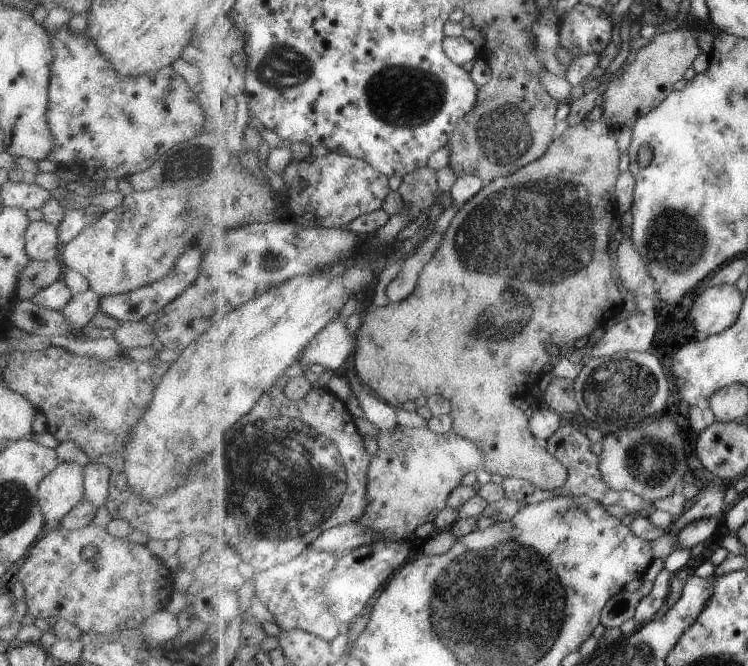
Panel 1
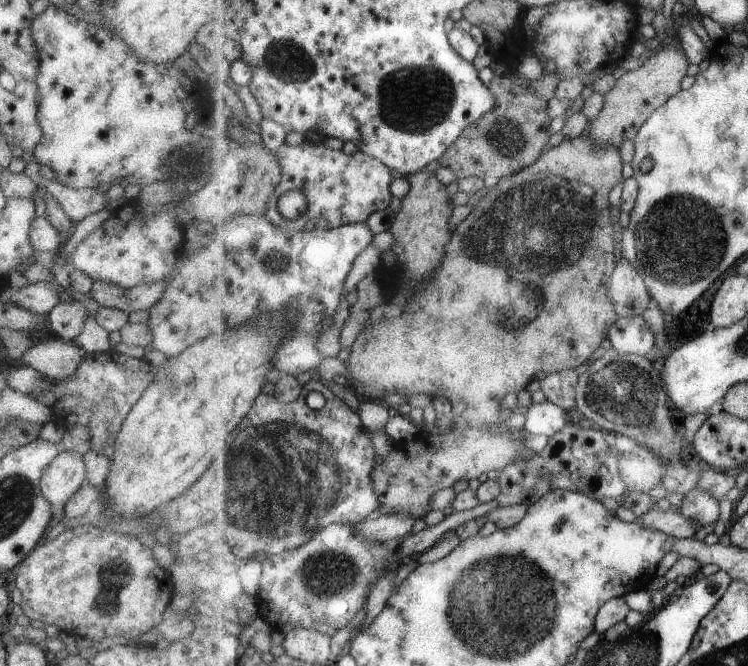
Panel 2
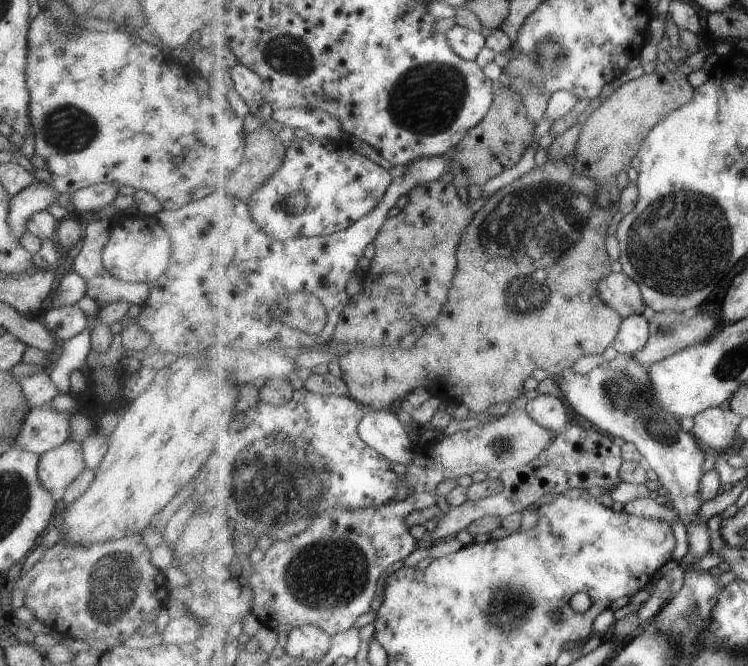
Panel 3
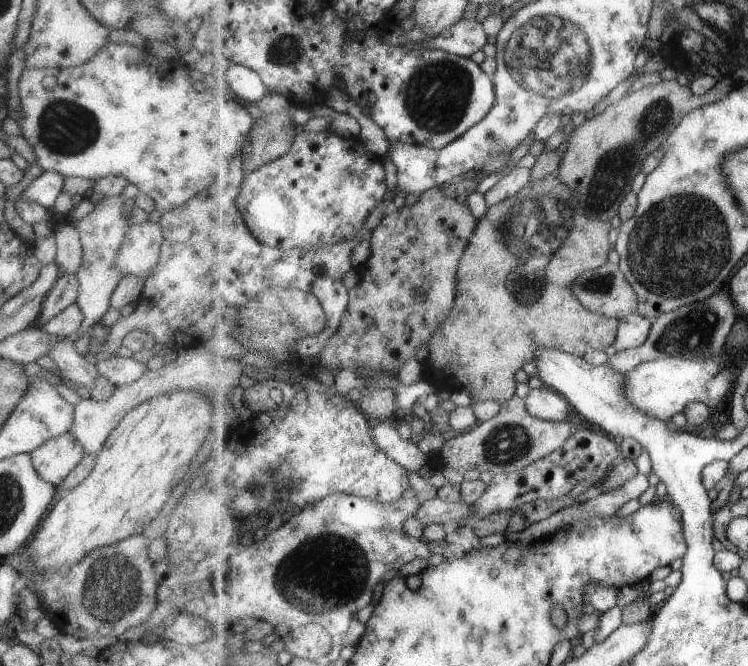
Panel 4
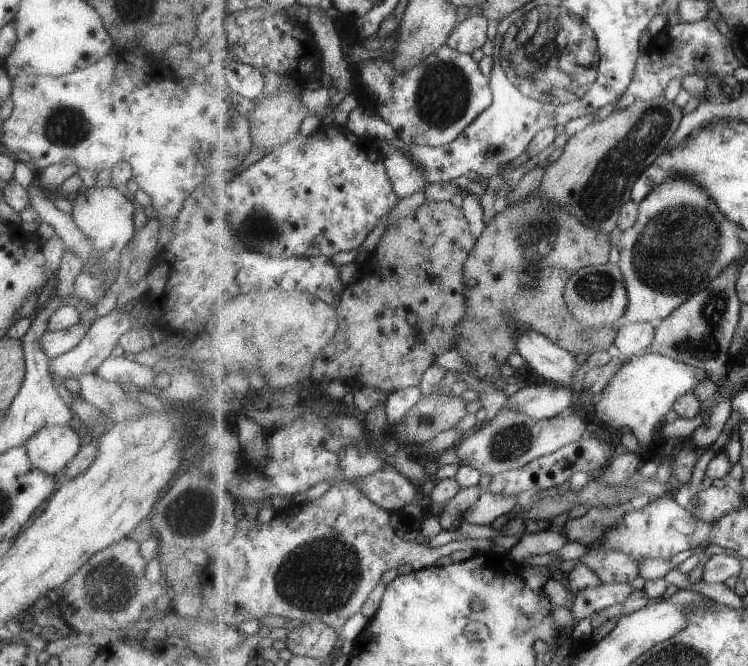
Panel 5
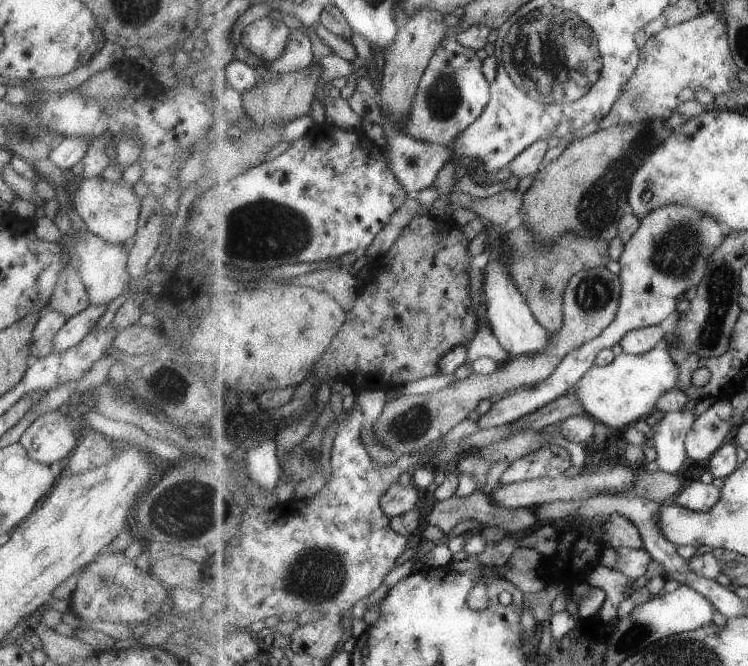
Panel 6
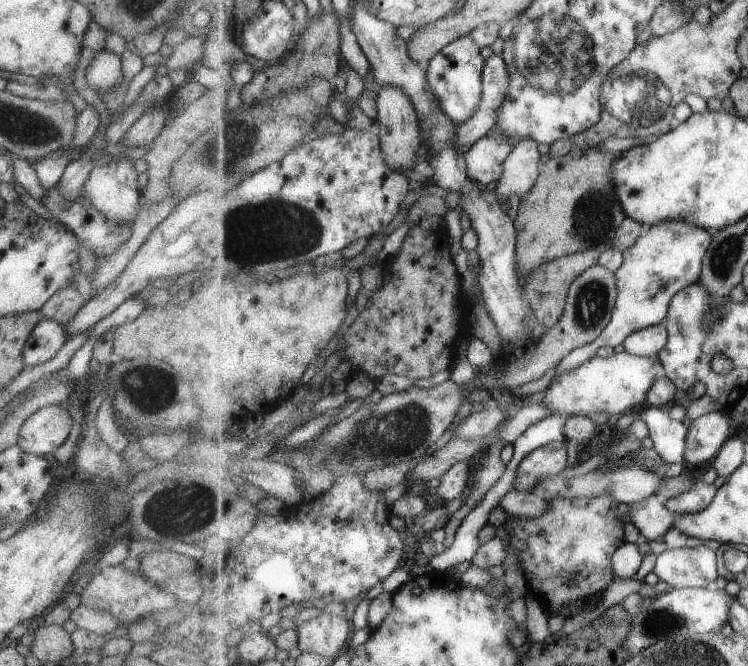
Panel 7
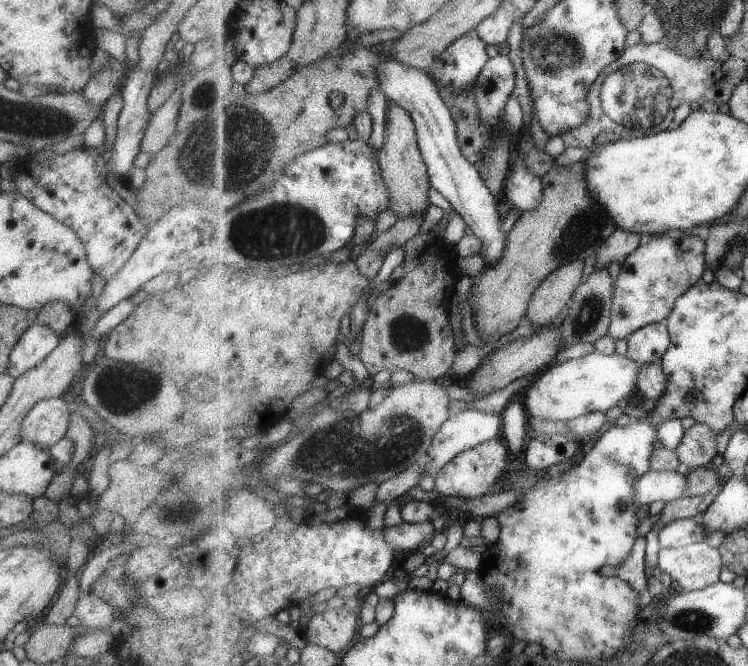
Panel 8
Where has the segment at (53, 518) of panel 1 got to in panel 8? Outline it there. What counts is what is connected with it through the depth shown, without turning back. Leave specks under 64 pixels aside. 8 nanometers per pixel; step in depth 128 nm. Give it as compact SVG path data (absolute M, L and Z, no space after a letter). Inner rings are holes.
M61 397L40 400L21 421L22 442L47 450L66 433L69 419L67 402Z

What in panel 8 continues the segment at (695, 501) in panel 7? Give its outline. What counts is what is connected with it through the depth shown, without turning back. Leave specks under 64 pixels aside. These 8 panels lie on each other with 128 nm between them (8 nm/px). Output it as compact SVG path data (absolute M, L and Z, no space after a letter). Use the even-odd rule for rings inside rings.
M709 493L695 495L694 497L687 496L665 504L660 514L660 521L646 534L648 538L646 561L652 568L657 567L659 564L659 551L661 548L657 545L657 542L659 542L660 532L679 519L698 518L698 516L705 514L715 499L715 494Z

